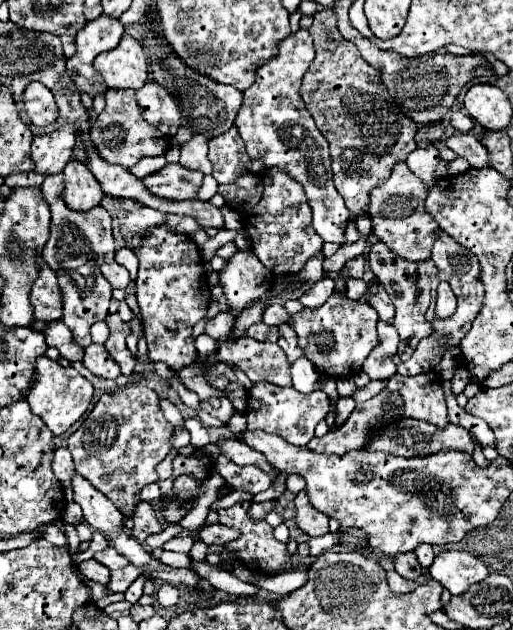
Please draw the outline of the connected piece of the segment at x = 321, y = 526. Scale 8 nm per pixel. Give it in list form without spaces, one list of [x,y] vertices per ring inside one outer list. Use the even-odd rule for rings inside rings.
[[[299,491],[295,497],[295,521],[297,527],[307,535],[325,535],[329,533],[329,517],[317,511],[305,491]]]

